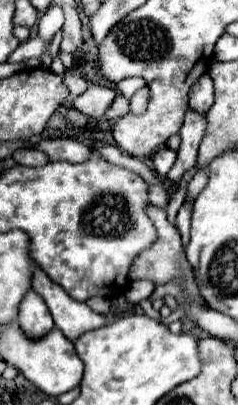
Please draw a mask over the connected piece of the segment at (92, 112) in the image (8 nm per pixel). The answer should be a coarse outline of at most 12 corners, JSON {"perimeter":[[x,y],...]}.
{"perimeter":[[90,84],[74,106],[90,118],[102,118],[114,102],[112,88]]}

